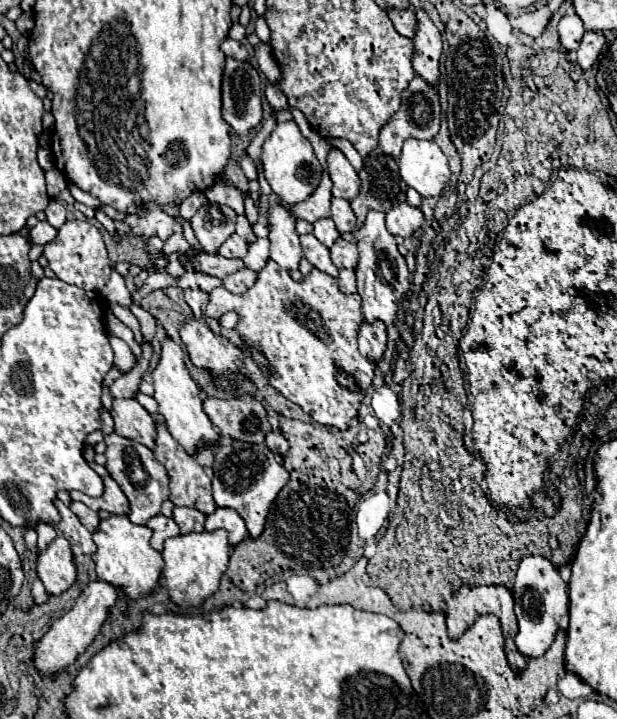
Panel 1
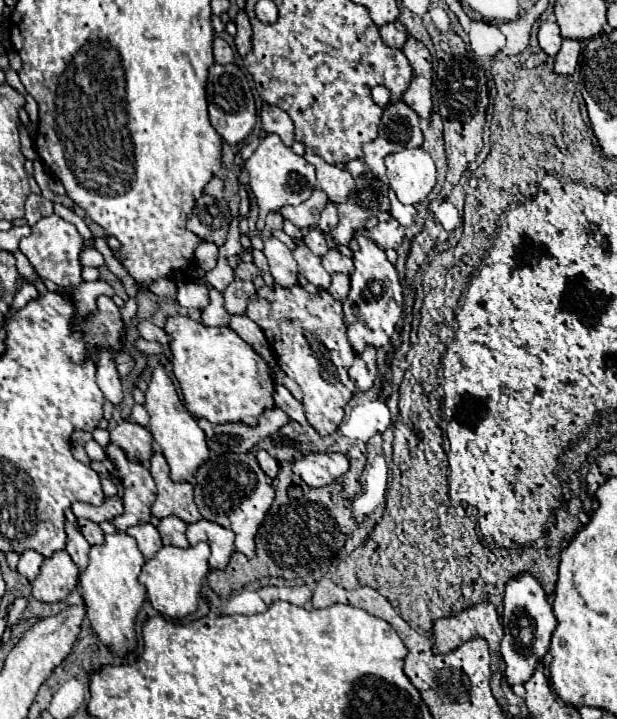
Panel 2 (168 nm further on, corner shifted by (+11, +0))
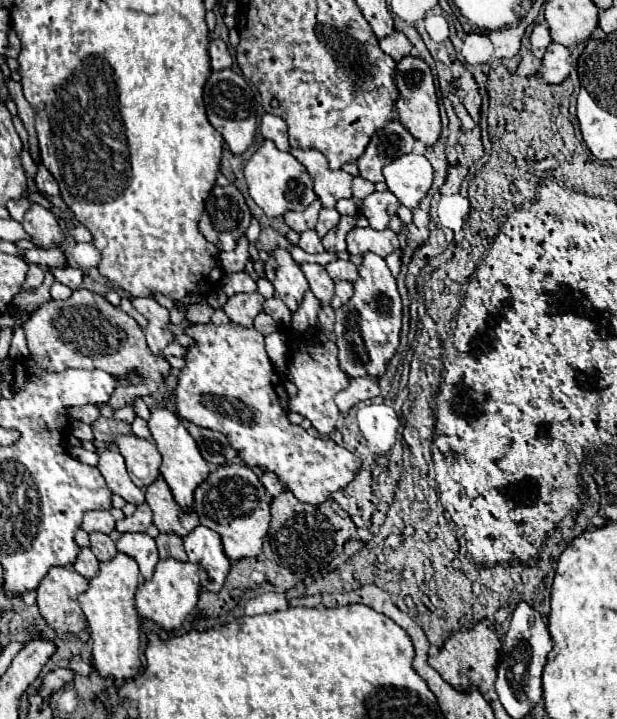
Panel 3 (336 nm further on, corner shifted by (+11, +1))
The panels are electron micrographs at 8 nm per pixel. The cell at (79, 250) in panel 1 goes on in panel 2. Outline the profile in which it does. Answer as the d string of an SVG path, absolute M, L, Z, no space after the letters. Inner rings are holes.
M46 216L32 226L32 234L20 240L20 252L28 256L30 264L36 268L40 278L48 278L60 288L78 288L82 280L80 254L84 252L84 240L74 224L62 220L60 216Z

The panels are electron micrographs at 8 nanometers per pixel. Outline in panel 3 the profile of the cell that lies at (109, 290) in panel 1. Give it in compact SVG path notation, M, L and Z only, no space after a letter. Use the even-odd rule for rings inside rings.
M76 289L68 299L46 301L42 303L32 317L22 325L26 343L30 349L30 359L36 361L44 371L64 371L64 369L102 369L112 375L126 375L132 369L138 369L144 381L138 387L126 385L116 389L108 407L114 411L120 407L134 407L138 397L154 395L160 381L170 371L170 363L162 355L154 355L148 345L142 327L120 307L110 305L102 295L88 289Z

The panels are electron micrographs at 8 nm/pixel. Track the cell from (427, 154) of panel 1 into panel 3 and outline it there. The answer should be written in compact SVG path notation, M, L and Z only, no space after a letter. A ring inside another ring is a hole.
M408 153L384 167L384 179L398 201L414 209L432 185L432 165L424 155Z

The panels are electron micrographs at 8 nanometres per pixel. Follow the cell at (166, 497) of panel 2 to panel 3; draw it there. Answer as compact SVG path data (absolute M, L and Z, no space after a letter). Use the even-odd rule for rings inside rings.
M158 477L152 485L146 487L146 503L154 511L154 525L160 533L184 537L200 523L194 511L180 511L162 477Z

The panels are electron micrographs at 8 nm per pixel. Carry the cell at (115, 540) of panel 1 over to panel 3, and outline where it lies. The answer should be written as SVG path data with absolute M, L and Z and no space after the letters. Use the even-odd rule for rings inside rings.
M118 553L112 561L100 563L100 573L90 581L90 589L78 597L88 619L92 637L92 665L106 679L130 679L140 669L140 617L134 607L140 571L132 557Z

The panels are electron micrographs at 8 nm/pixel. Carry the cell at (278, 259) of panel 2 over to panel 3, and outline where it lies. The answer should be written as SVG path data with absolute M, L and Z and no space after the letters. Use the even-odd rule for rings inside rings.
M276 249L274 257L278 261L278 269L276 269L276 279L274 279L274 287L280 295L280 299L286 303L286 307L294 313L302 299L304 293L310 289L300 265L292 259L292 255L284 249Z

